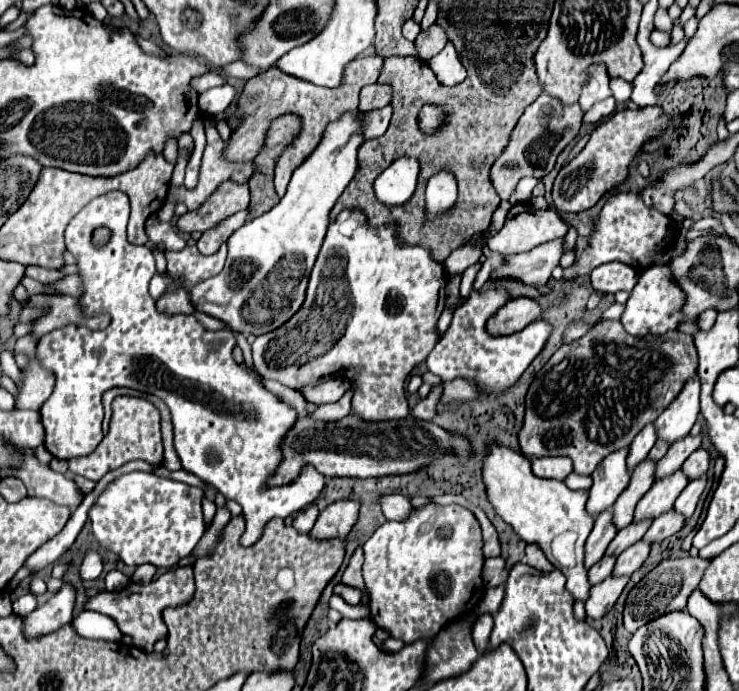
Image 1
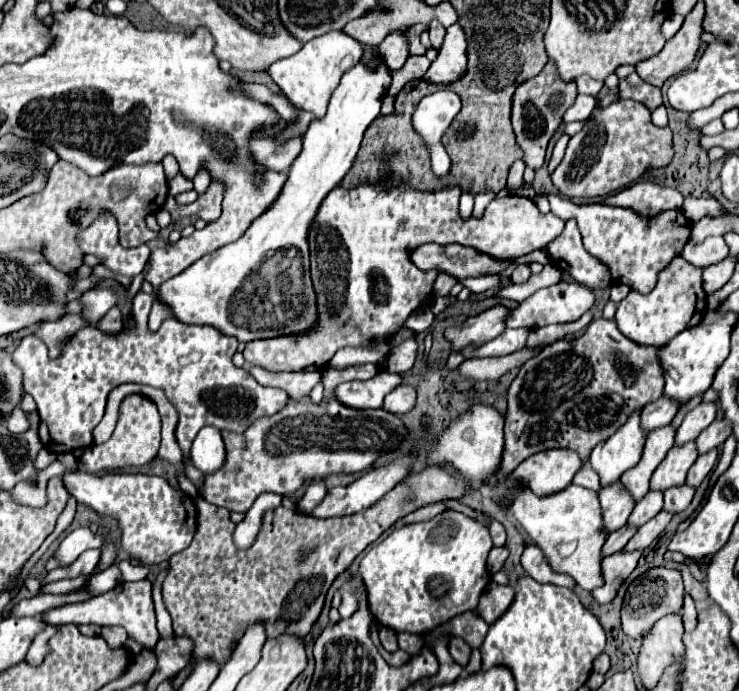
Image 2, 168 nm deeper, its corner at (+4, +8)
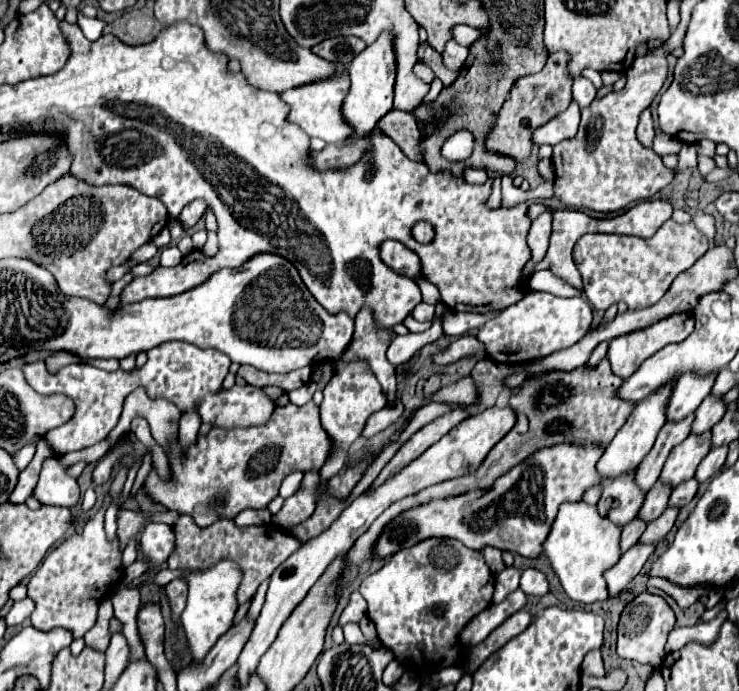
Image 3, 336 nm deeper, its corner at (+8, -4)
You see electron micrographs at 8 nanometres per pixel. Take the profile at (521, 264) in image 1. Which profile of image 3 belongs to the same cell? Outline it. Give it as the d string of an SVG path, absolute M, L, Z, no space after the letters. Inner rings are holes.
M387 240L381 246L381 260L401 276L407 276L407 278L413 278L413 280L423 278L423 268L421 268L419 256L399 242Z

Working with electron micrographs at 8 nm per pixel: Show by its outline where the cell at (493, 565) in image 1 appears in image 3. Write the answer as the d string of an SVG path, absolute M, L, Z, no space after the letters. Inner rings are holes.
M485 546L485 548L481 548L481 554L483 554L483 558L493 574L499 574L505 568L505 564L501 560L501 550L497 550L493 546Z

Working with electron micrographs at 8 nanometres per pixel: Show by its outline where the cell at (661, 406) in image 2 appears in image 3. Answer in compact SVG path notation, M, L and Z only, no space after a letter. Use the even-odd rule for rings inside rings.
M683 376L677 380L667 400L667 420L679 422L693 414L705 396L709 396L713 382L715 376L705 376L705 380L697 380L697 376Z

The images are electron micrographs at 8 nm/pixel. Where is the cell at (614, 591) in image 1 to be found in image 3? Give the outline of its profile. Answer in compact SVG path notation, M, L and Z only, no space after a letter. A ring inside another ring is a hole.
M635 544L629 552L625 552L619 562L605 572L607 588L609 588L609 598L615 598L621 590L629 586L629 582L641 572L643 564L647 562L649 554L655 550L651 544Z

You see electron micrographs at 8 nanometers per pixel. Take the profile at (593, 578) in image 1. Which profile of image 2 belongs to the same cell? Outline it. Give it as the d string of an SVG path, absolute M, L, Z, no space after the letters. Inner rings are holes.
M629 524L623 526L623 528L619 528L619 530L615 530L615 532L611 532L609 538L607 538L607 542L605 542L605 546L603 546L603 556L611 556L611 554L623 550L625 544L633 538L635 532L637 532L637 528L629 526Z

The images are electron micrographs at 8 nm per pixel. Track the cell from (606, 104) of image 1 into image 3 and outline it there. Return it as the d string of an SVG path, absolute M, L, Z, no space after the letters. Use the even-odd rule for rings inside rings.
M571 102L571 106L561 116L557 116L557 120L551 120L549 124L543 124L541 128L537 128L537 132L533 134L533 142L537 146L541 144L555 146L565 138L573 138L577 134L579 120L581 120L581 110L577 102Z

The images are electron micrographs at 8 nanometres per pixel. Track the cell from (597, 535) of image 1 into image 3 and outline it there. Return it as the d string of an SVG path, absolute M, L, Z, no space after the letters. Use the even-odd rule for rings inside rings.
M631 472L603 486L603 494L597 508L601 516L609 518L613 524L623 528L637 516L643 500L645 494L633 484L633 472Z

